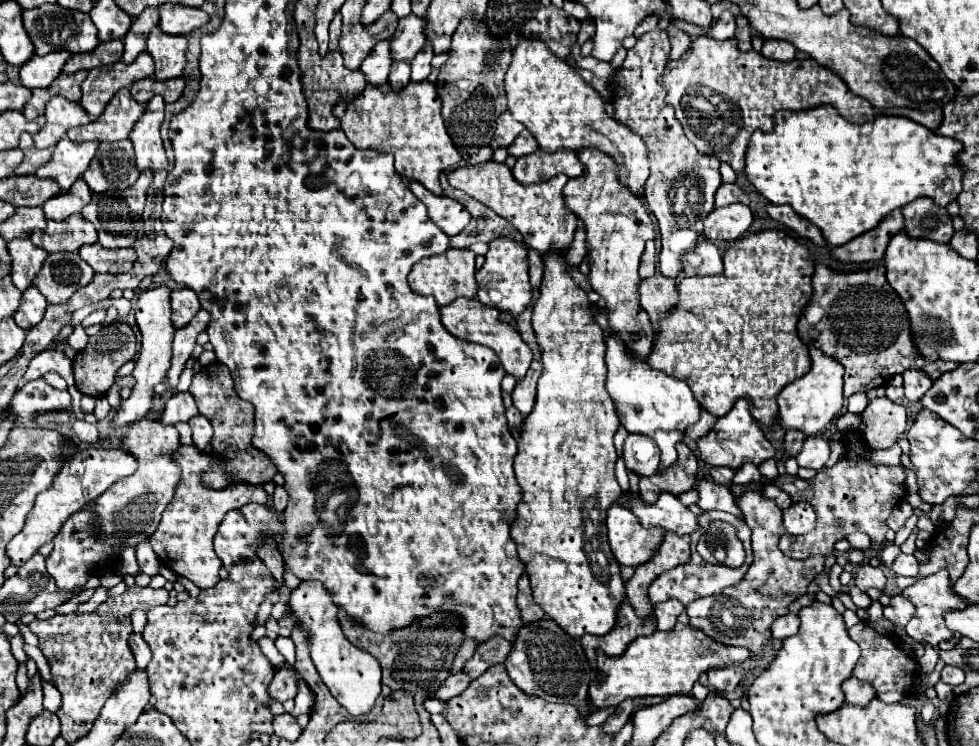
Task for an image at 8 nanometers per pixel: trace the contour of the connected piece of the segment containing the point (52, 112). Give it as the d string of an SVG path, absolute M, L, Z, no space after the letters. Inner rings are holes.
M54 96L46 106L46 124L38 134L34 134L34 144L38 148L52 150L56 142L68 132L72 126L88 124L90 116L78 102L70 102L62 96Z

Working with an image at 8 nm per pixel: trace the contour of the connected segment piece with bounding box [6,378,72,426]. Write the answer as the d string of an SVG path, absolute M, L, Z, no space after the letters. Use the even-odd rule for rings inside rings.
M42 378L26 384L18 394L14 394L10 408L6 410L6 416L16 414L14 424L28 424L34 420L36 414L42 412L72 412L72 398L64 390L56 390L48 386Z

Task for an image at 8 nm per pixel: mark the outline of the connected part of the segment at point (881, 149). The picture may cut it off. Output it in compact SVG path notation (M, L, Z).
M820 106L820 108L812 108L812 110L806 110L806 112L794 112L781 110L774 114L774 129L770 134L764 134L764 132L754 132L752 138L750 138L750 144L748 144L748 150L746 150L746 176L748 180L756 186L756 190L768 198L772 204L788 204L794 208L794 212L798 212L802 218L810 220L812 224L816 224L826 242L830 246L842 246L846 242L850 242L852 238L876 228L892 210L896 208L902 208L906 206L908 202L916 200L916 198L932 198L934 204L938 204L940 208L946 208L948 202L956 200L958 194L962 192L962 168L958 166L958 152L962 152L962 144L954 138L944 138L944 136L938 136L934 134L932 130L924 128L922 124L916 124L908 118L902 118L902 116L876 116L872 122L866 122L866 124L852 124L848 120L844 120L834 106Z

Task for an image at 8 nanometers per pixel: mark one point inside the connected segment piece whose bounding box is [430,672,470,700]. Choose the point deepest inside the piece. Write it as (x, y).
(453, 685)

